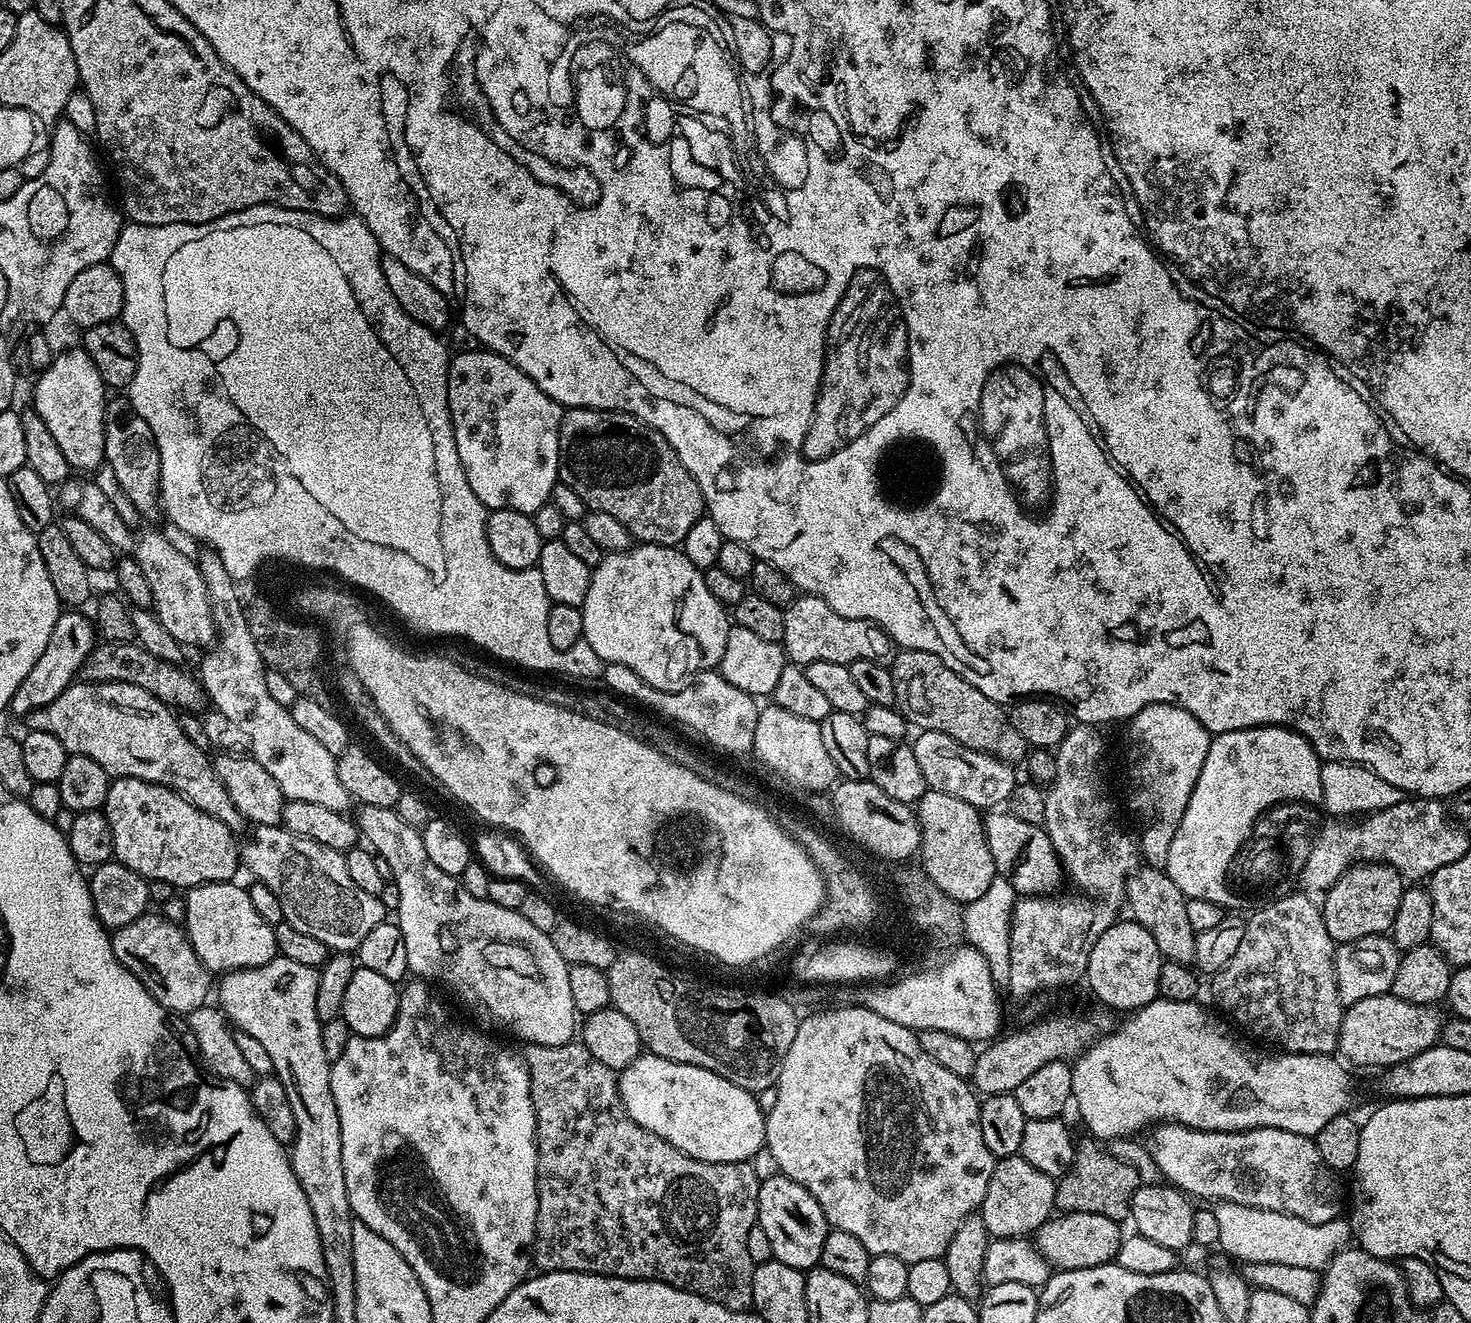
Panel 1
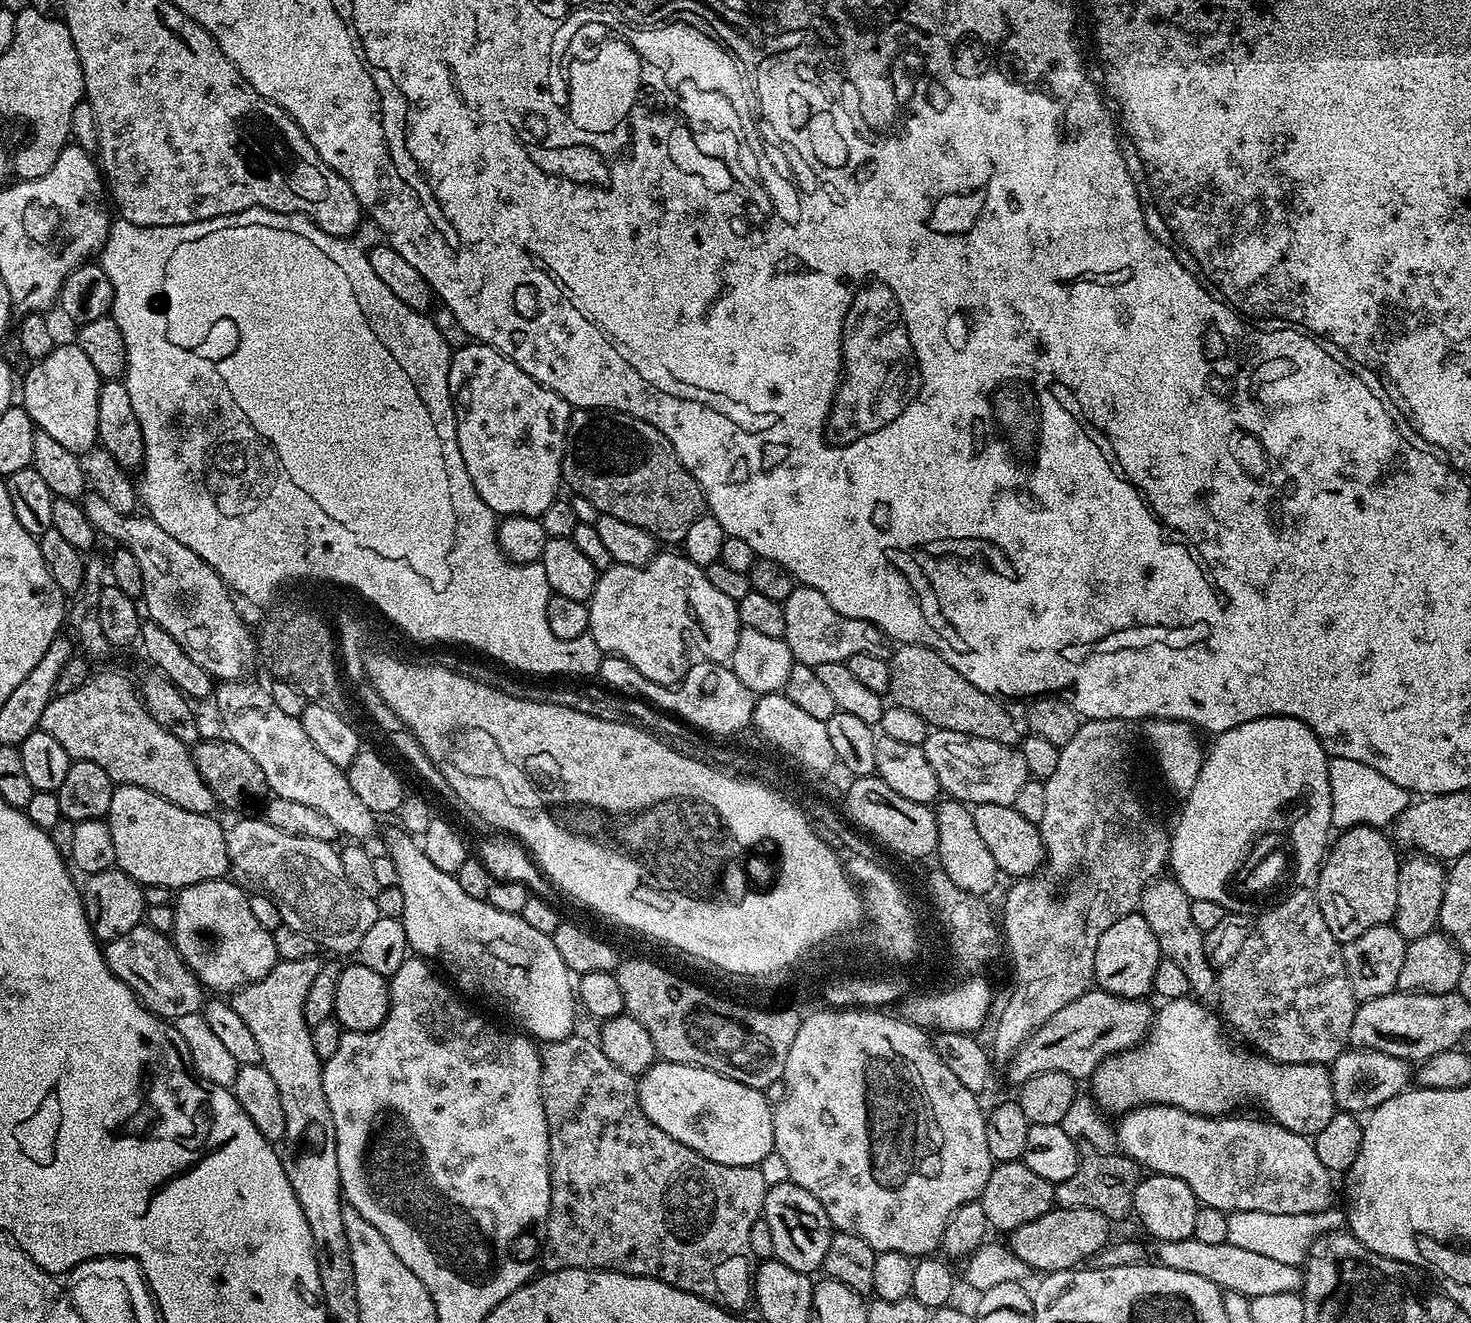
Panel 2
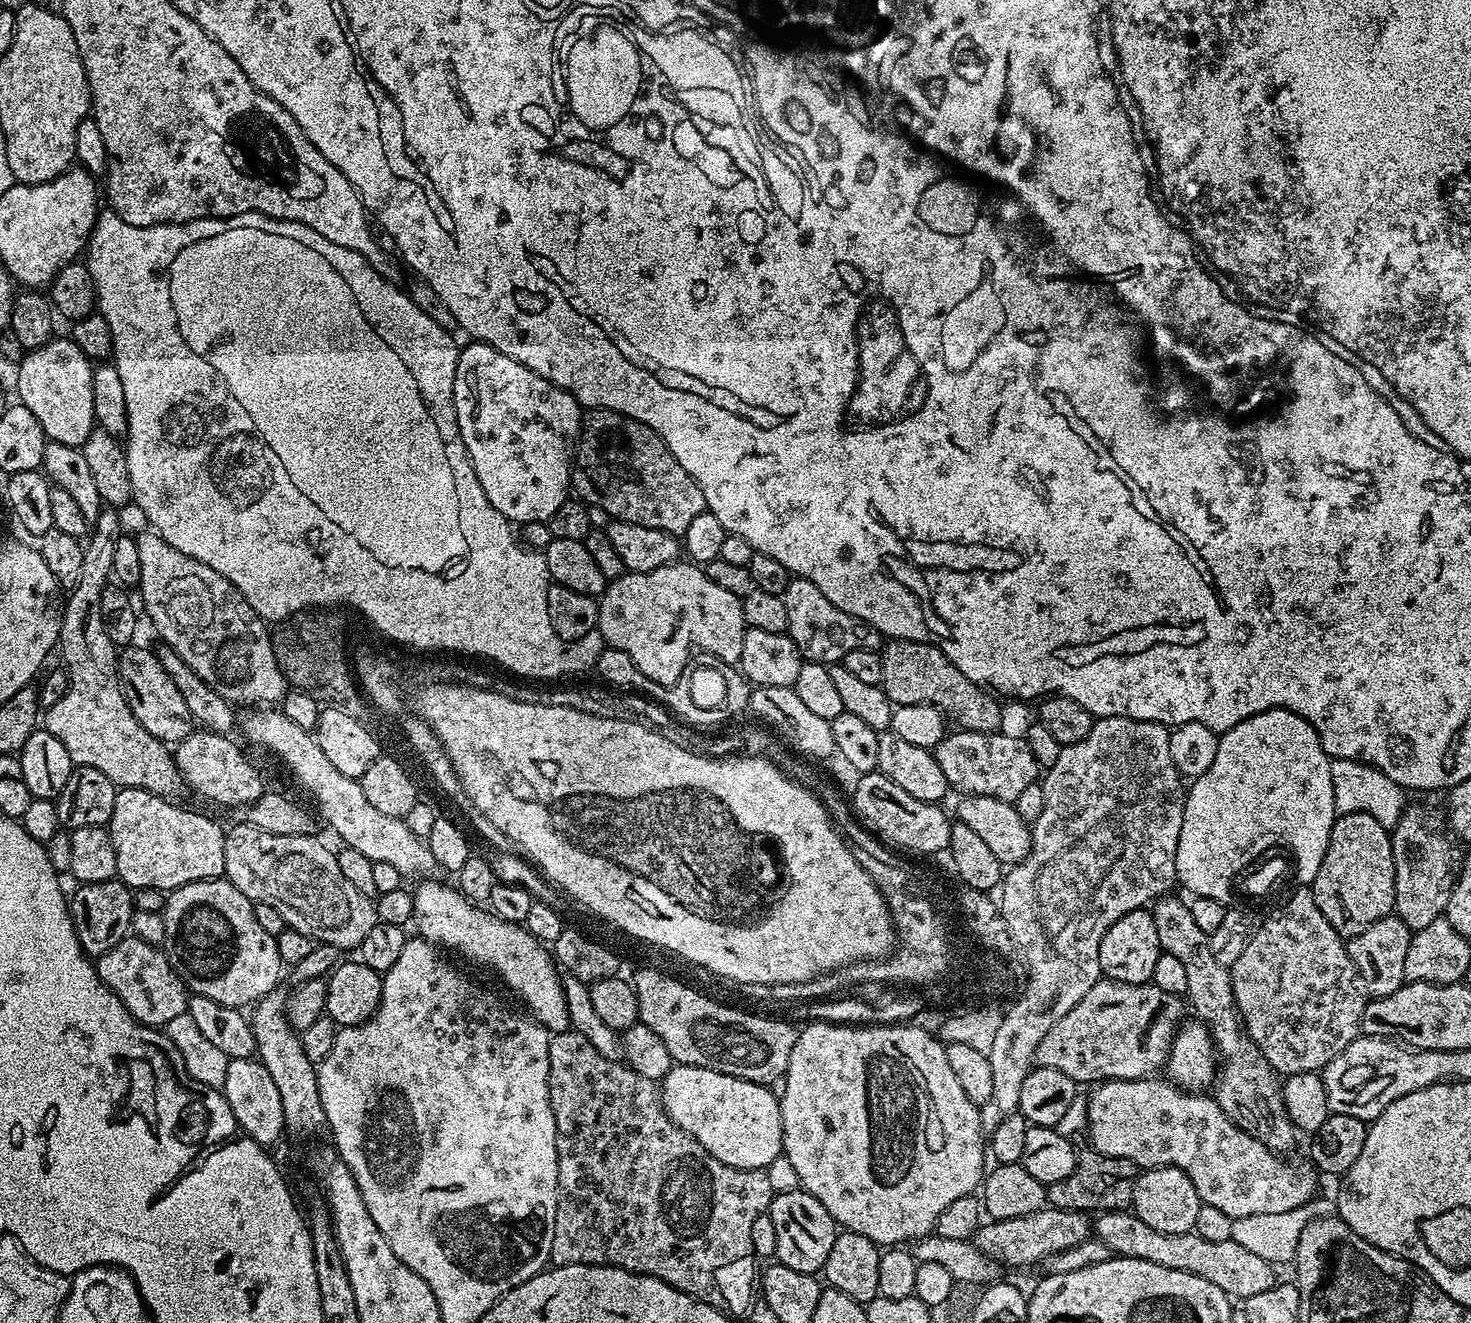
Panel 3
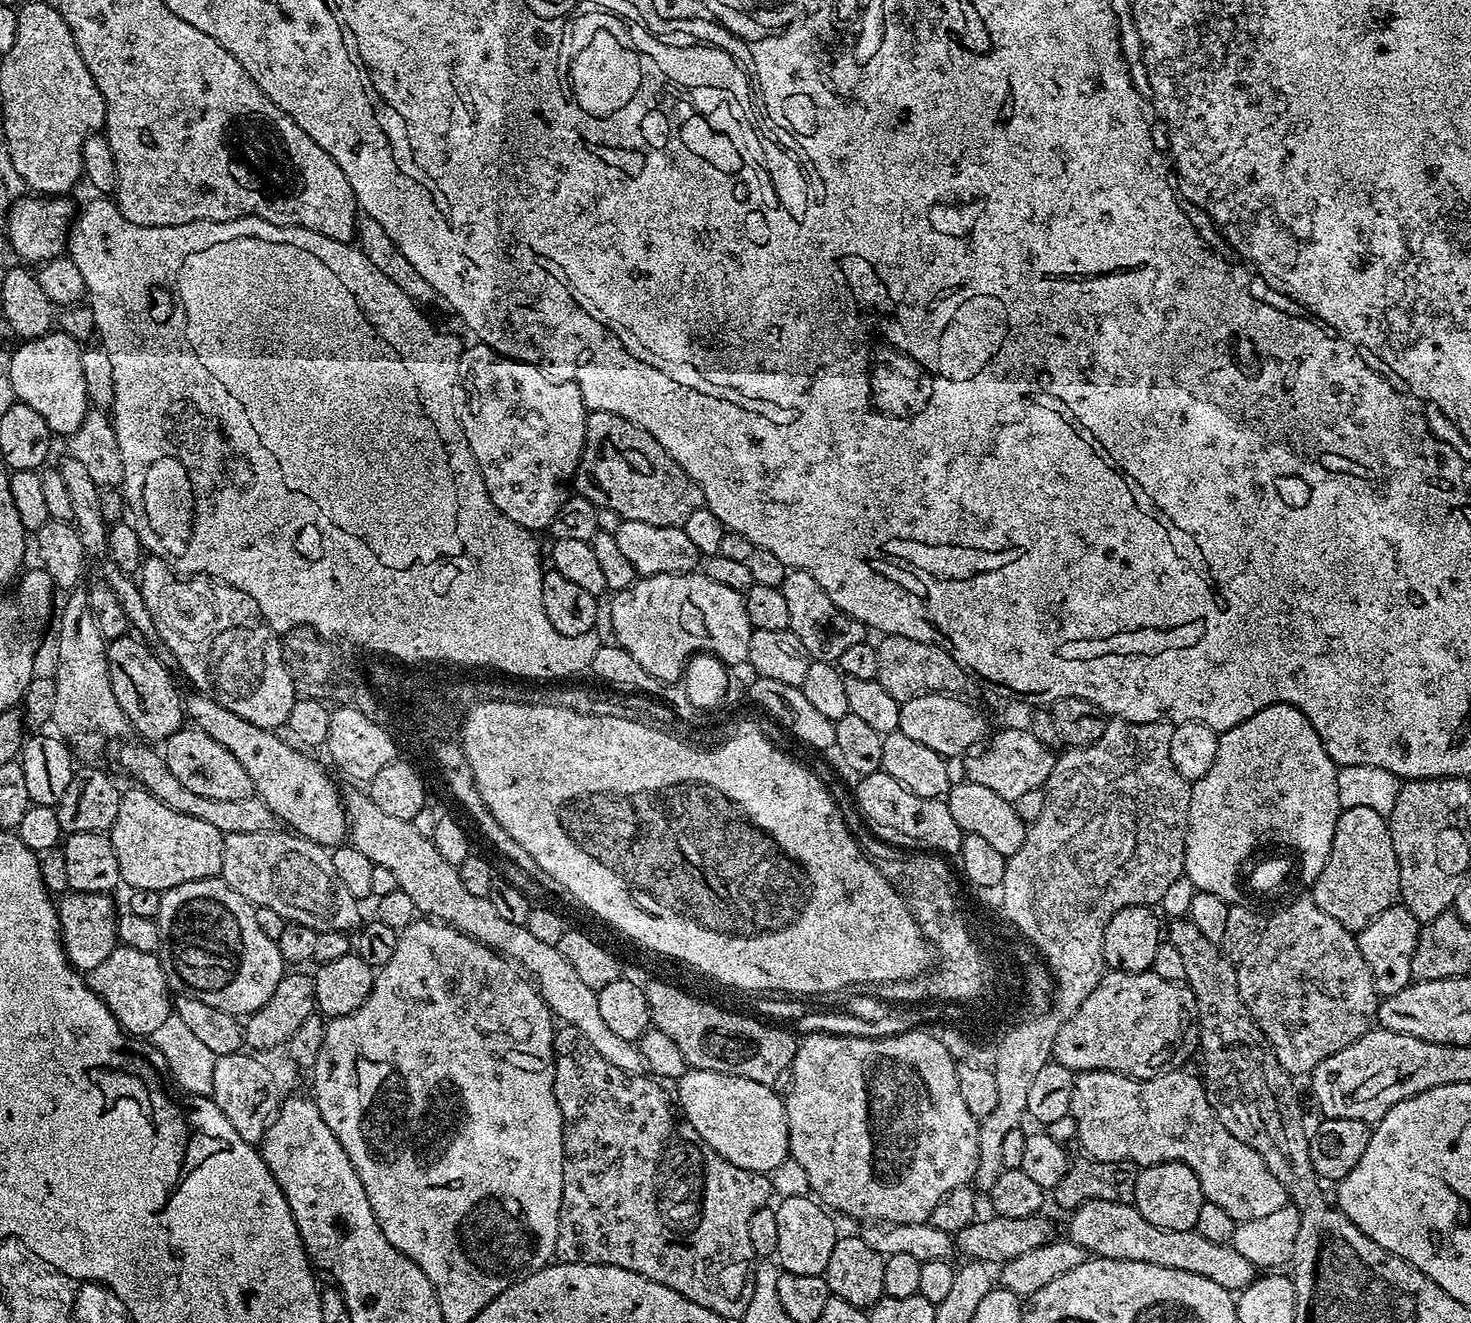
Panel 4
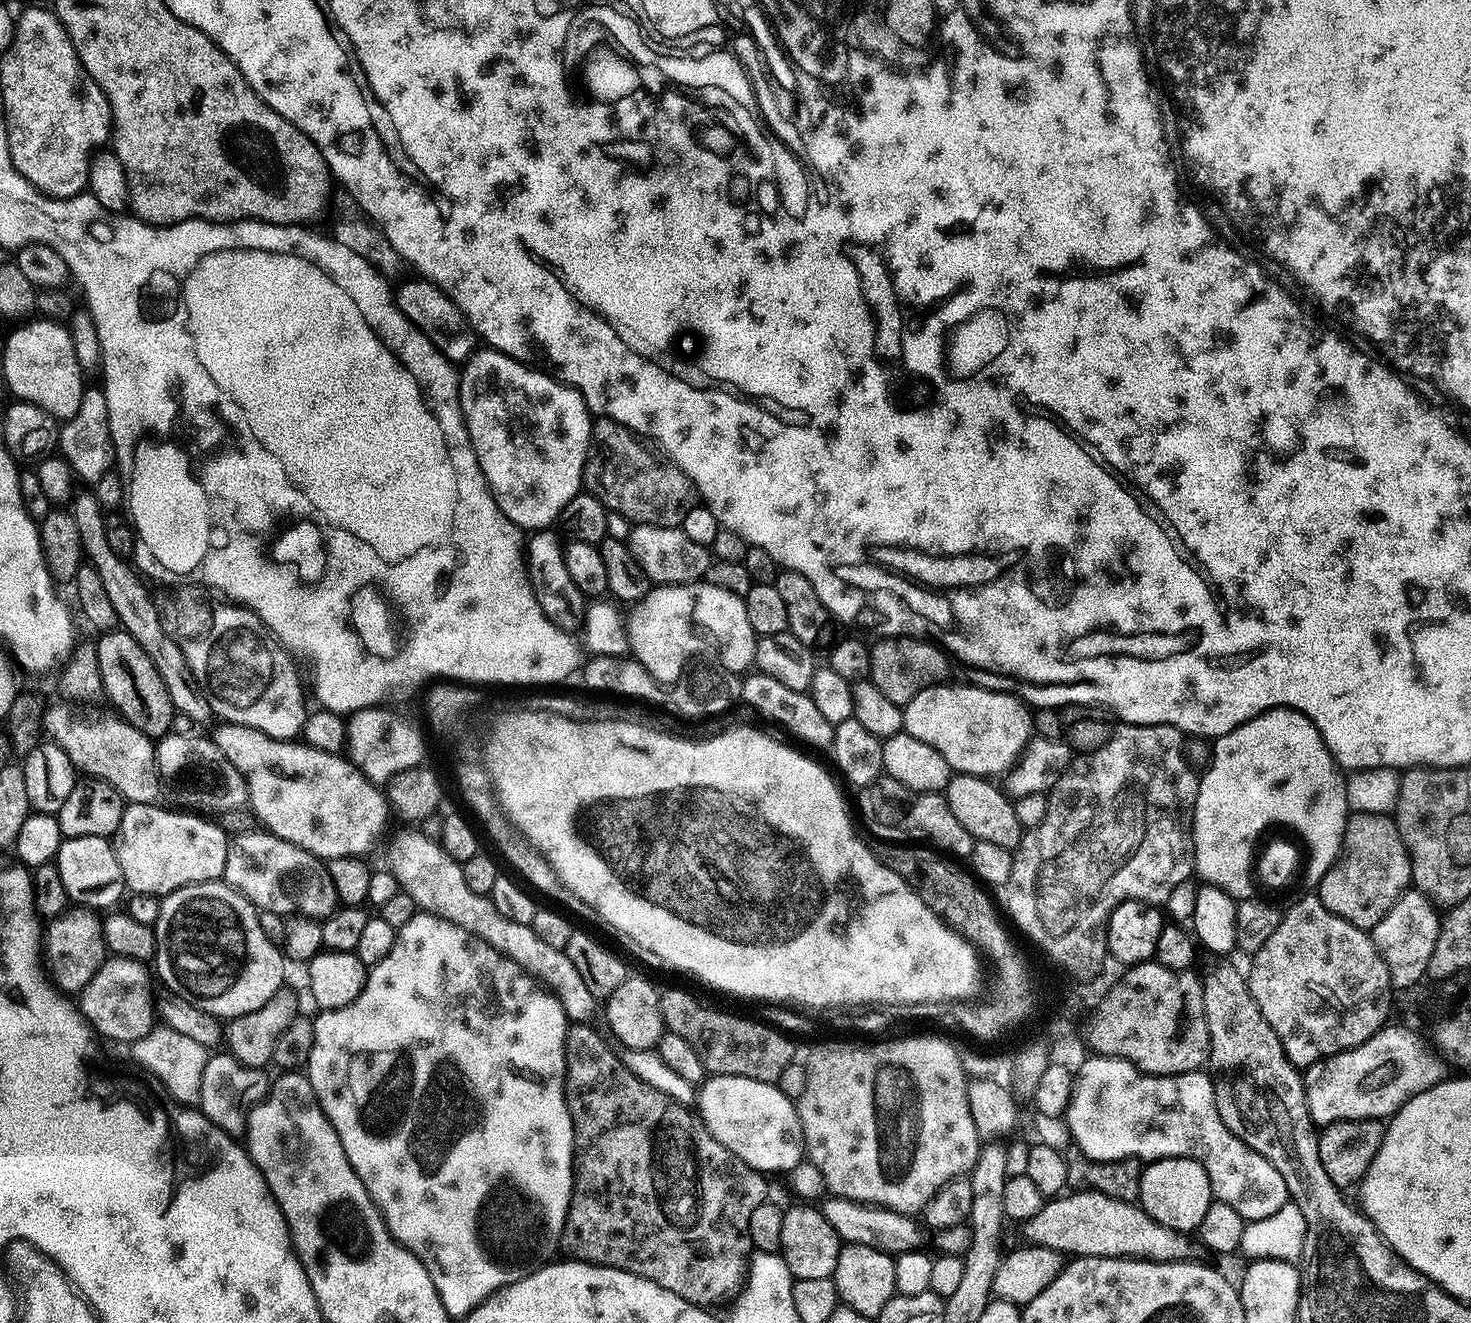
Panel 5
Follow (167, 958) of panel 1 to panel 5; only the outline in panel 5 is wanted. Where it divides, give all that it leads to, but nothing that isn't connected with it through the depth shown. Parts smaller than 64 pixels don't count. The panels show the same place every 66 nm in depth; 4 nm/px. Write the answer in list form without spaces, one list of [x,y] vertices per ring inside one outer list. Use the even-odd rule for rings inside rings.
[[[109,955],[98,974],[94,974],[83,992],[79,993],[78,1006],[94,1022],[95,1031],[101,1037],[131,1045],[150,1034],[158,1024],[158,1004],[155,999],[152,1001],[152,980],[154,984],[153,973],[145,961]]]

